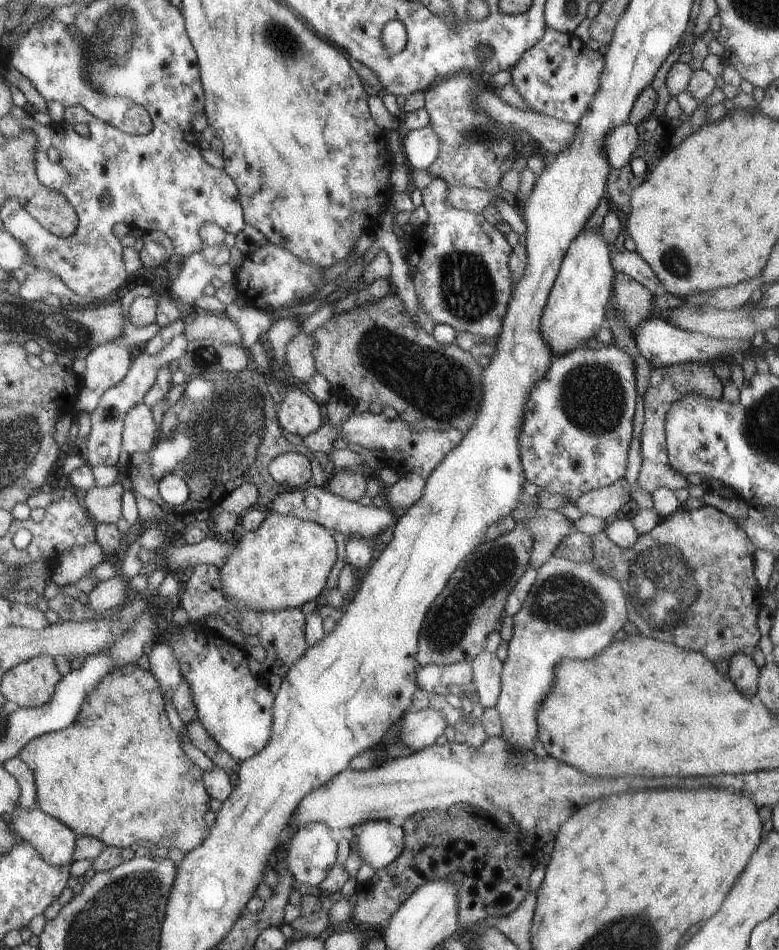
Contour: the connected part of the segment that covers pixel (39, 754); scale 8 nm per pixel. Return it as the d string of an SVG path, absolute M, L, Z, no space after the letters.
M128 664L120 670L110 672L102 681L102 684L88 696L81 716L70 728L60 732L44 734L30 742L23 750L20 757L30 764L30 767L36 772L38 780L39 807L47 814L58 818L58 820L70 826L80 837L92 836L104 840L110 847L129 848L138 840L145 841L146 844L156 844L158 847L179 848L184 852L195 850L208 837L208 826L204 822L204 814L208 812L208 802L210 796L204 790L202 782L202 769L187 756L183 750L178 734L172 729L165 710L166 696L160 689L159 679L151 671L143 670L137 664Z

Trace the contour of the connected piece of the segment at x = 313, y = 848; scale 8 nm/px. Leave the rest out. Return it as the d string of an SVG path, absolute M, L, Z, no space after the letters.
M308 823L293 834L285 860L288 870L297 883L316 886L331 872L338 852L337 840L330 836L330 829L322 823Z

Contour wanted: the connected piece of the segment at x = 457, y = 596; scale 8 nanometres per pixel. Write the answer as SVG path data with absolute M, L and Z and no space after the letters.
M518 523L501 537L483 540L463 560L428 609L420 633L420 652L416 655L421 666L430 662L440 665L458 661L470 663L486 650L486 640L498 626L512 588L528 570L532 547L532 533Z

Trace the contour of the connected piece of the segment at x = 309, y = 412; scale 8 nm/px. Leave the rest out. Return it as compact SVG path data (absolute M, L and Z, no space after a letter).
M291 388L280 406L280 426L286 433L305 437L315 433L322 426L320 406L302 390Z

